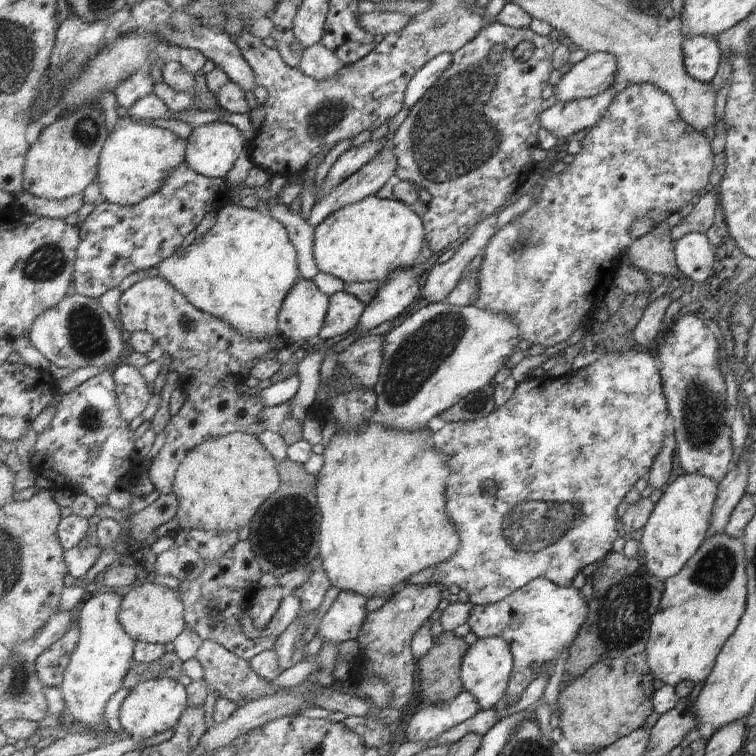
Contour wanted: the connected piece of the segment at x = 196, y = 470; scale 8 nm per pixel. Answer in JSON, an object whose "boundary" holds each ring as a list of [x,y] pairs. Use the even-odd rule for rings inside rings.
{"boundary":[[[235,432],[229,436],[210,438],[204,444],[197,446],[181,464],[173,486],[173,493],[179,498],[176,517],[181,530],[237,532],[244,526],[250,526],[263,504],[281,488],[282,480],[277,466],[278,462],[259,442],[258,436],[249,433]]]}

